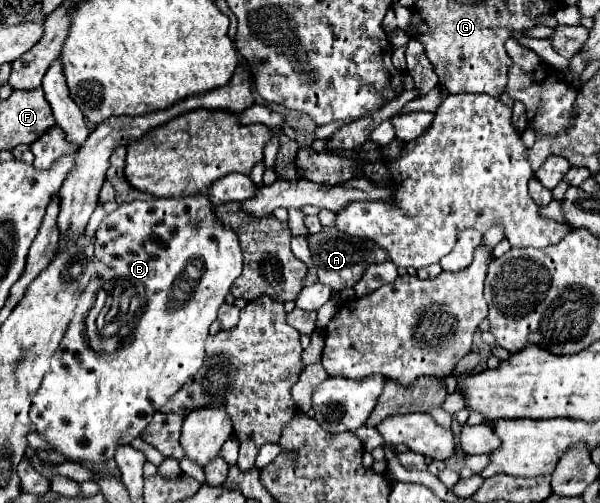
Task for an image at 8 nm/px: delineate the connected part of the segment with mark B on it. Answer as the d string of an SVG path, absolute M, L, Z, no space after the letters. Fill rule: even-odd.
M208 193L120 203L114 213L102 219L96 231L94 275L78 299L72 323L58 351L52 355L50 373L44 375L40 391L32 401L30 419L40 437L54 445L66 459L82 459L92 465L112 459L118 445L128 445L132 439L140 437L152 415L202 367L208 327L216 321L216 313L240 271L242 251L238 235L232 227L220 223ZM110 285L122 287L126 297L136 297L144 309L134 329L120 339L116 351L98 353L88 345L84 321L96 301L96 293Z

